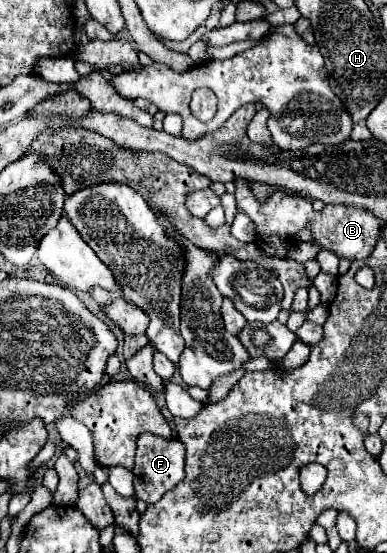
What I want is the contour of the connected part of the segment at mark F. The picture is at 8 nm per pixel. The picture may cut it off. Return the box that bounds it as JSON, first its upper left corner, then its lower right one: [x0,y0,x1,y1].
[134,433,186,503]

